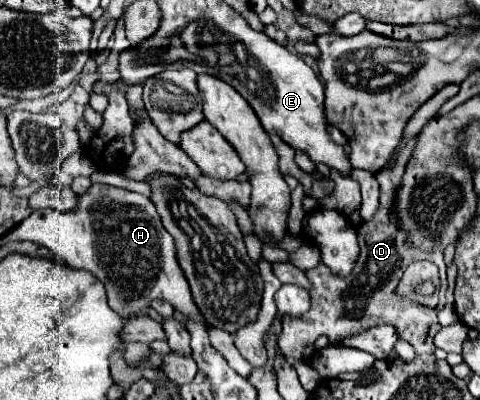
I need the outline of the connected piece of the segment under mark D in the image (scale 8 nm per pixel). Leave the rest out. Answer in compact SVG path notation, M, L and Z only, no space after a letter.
M411 137L407 141L407 145L401 149L397 161L385 169L379 171L375 177L381 185L381 197L379 197L379 207L375 211L375 215L371 217L371 221L361 223L357 227L359 233L359 247L361 253L357 257L355 269L353 273L343 279L339 275L329 275L329 267L319 263L317 267L307 271L307 279L311 283L311 307L305 315L301 317L283 317L283 333L279 339L279 347L285 355L285 359L289 361L289 365L293 365L293 361L303 361L309 363L311 357L315 355L315 341L325 335L331 343L343 339L345 335L359 335L371 327L377 325L377 317L369 315L369 311L365 309L365 293L379 293L383 289L385 283L389 283L391 279L397 279L403 275L403 271L413 263L413 261L433 261L439 263L439 269L445 271L445 261L443 261L443 249L435 249L435 251L419 251L407 245L407 233L399 227L399 219L395 217L395 199L397 199L397 191L399 191L399 183L403 179L403 171L407 165L407 159L411 159L411 151L415 149L415 137Z

